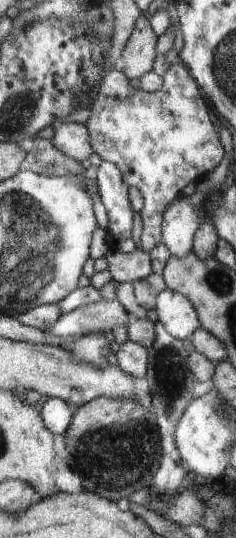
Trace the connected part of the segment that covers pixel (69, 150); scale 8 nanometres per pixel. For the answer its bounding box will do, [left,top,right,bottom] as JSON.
[52,121,95,164]

